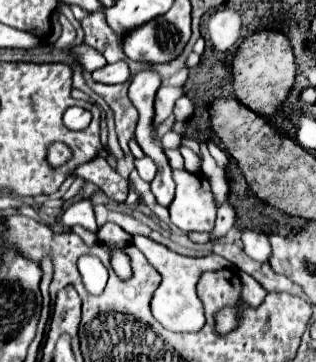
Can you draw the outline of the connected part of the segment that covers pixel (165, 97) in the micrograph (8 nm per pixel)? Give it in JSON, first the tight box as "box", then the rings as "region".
{"box":[154,86,184,128],"region":[[[160,86],[158,94],[156,94],[156,116],[154,116],[154,128],[158,128],[174,110],[176,100],[184,94],[182,88],[174,88],[174,86]]]}

